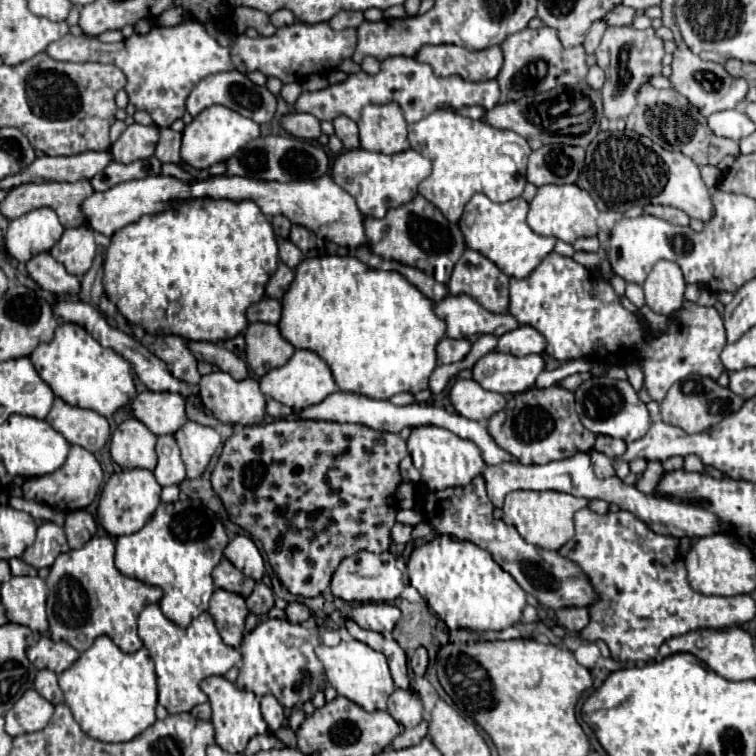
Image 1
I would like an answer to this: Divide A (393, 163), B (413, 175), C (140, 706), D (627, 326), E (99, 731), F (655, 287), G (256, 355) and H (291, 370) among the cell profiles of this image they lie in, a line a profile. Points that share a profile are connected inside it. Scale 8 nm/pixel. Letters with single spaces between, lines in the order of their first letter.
A B
C E
D
F
G
H

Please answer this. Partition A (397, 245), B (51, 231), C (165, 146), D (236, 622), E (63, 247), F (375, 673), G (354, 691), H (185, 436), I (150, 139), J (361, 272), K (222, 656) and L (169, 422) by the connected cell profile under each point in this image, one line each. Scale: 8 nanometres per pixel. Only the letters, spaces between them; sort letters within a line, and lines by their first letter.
A
B
C
D
E
F G
H
I
J
K
L

